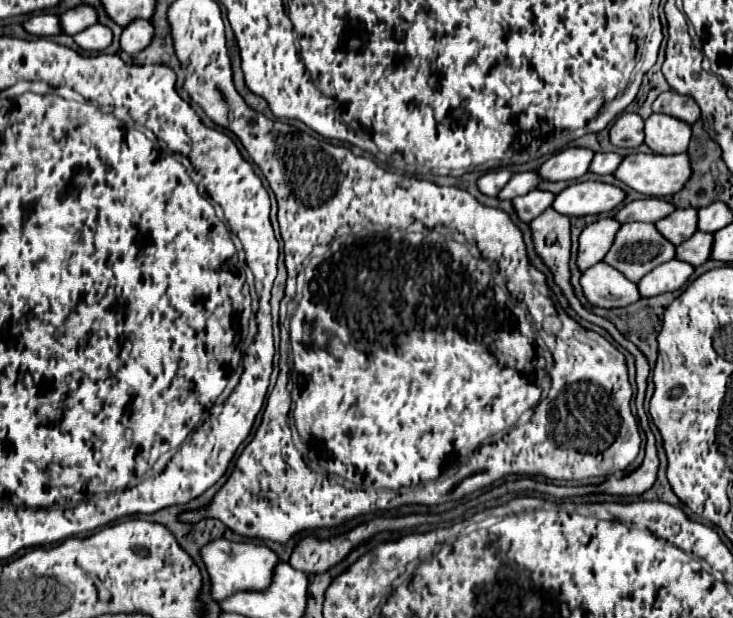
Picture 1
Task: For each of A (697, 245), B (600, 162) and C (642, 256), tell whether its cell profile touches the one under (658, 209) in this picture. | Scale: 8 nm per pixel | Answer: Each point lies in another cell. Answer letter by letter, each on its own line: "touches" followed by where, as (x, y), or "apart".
A: apart
B: apart
C: touches (638, 221)

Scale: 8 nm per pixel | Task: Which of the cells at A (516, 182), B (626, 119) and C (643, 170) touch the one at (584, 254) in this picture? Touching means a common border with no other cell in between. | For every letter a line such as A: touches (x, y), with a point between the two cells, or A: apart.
A: apart
B: apart
C: apart

